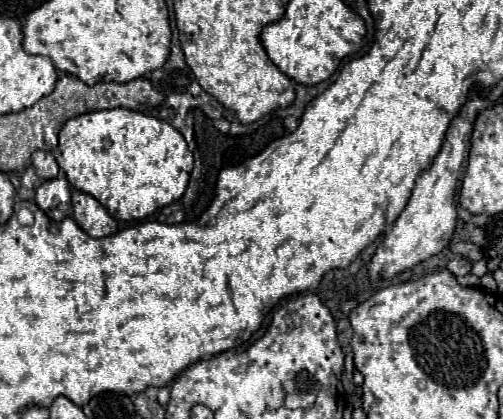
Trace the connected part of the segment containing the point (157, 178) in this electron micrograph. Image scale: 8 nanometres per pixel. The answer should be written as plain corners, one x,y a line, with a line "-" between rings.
128,108
86,112
76,118
70,118
62,126
58,146
52,154
74,188
92,194
104,208
108,208
112,218
122,222
142,220
160,206
176,202
184,194
192,172
192,152
188,150
184,136
168,122
154,116
144,116

